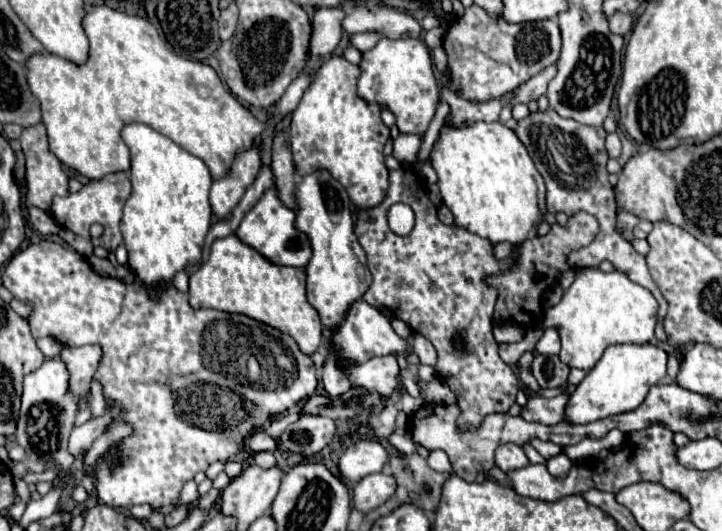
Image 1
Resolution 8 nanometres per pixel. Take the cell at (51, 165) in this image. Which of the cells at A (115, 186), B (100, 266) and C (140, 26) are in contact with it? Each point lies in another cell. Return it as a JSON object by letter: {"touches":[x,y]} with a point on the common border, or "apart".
{"A":{"touches":[53,197]},"B":"apart","C":{"touches":[48,144]}}

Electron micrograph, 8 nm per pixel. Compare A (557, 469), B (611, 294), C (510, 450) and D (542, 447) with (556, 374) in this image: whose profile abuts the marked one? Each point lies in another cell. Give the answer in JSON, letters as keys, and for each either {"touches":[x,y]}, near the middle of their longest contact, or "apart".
{"A":"apart","B":{"touches":[563,362]},"C":"apart","D":"apart"}

